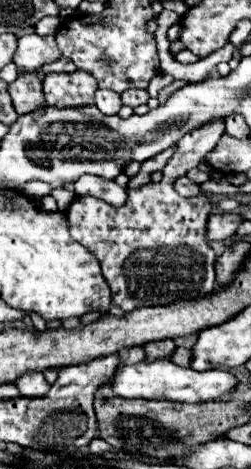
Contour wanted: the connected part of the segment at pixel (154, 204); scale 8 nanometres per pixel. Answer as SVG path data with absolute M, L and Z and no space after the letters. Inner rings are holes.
M223 120L209 122L209 126L199 126L199 130L185 134L181 142L177 142L177 152L163 168L161 182L147 182L135 190L127 188L127 202L119 208L93 196L79 196L67 208L73 240L99 258L103 276L111 288L113 304L121 306L123 312L131 312L139 306L159 306L173 300L197 298L217 290L213 270L215 252L207 240L207 220L212 204L205 196L179 196L173 190L173 182L194 169L199 158L205 158L223 134ZM163 248L189 248L197 254L157 254L163 252Z

